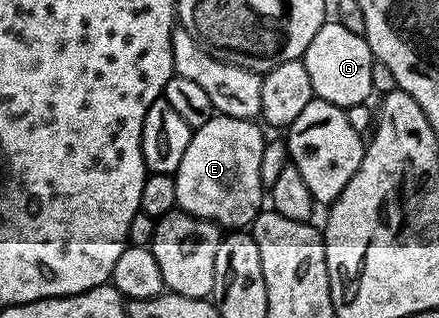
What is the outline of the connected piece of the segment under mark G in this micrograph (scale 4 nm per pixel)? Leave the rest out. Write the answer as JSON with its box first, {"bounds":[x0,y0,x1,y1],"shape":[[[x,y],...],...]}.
{"bounds":[300,20,376,108],"shape":[[[333,20],[323,22],[300,59],[306,65],[308,80],[312,80],[314,96],[343,108],[366,102],[374,90],[376,59],[365,37],[355,30],[349,30]]]}

